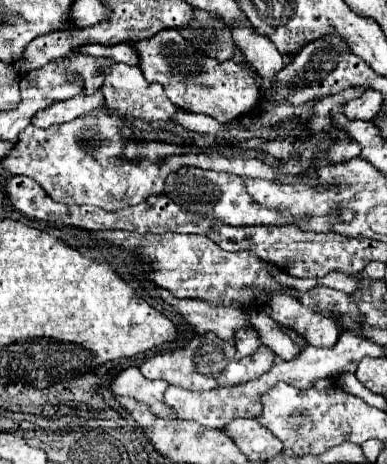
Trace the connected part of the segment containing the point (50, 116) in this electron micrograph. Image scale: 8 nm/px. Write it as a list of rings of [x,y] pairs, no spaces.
[[[99,91],[87,95],[77,95],[77,97],[71,97],[67,101],[59,101],[57,105],[51,105],[49,109],[37,113],[33,117],[33,125],[35,127],[41,127],[41,129],[47,129],[51,125],[57,125],[57,123],[67,123],[67,121],[73,121],[81,115],[87,115],[95,109],[101,109],[105,105],[105,99],[101,97]]]

